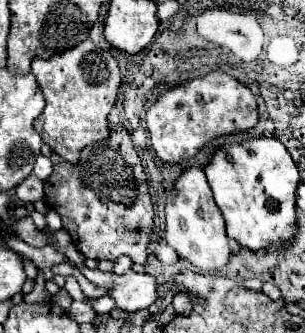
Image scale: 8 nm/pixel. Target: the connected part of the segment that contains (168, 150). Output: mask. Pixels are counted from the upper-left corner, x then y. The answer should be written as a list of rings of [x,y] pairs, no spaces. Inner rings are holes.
[[[213,70],[183,86],[171,88],[149,108],[147,126],[151,144],[161,162],[181,164],[195,158],[197,152],[213,138],[233,132],[247,132],[259,122],[255,96],[247,86],[221,70]]]

